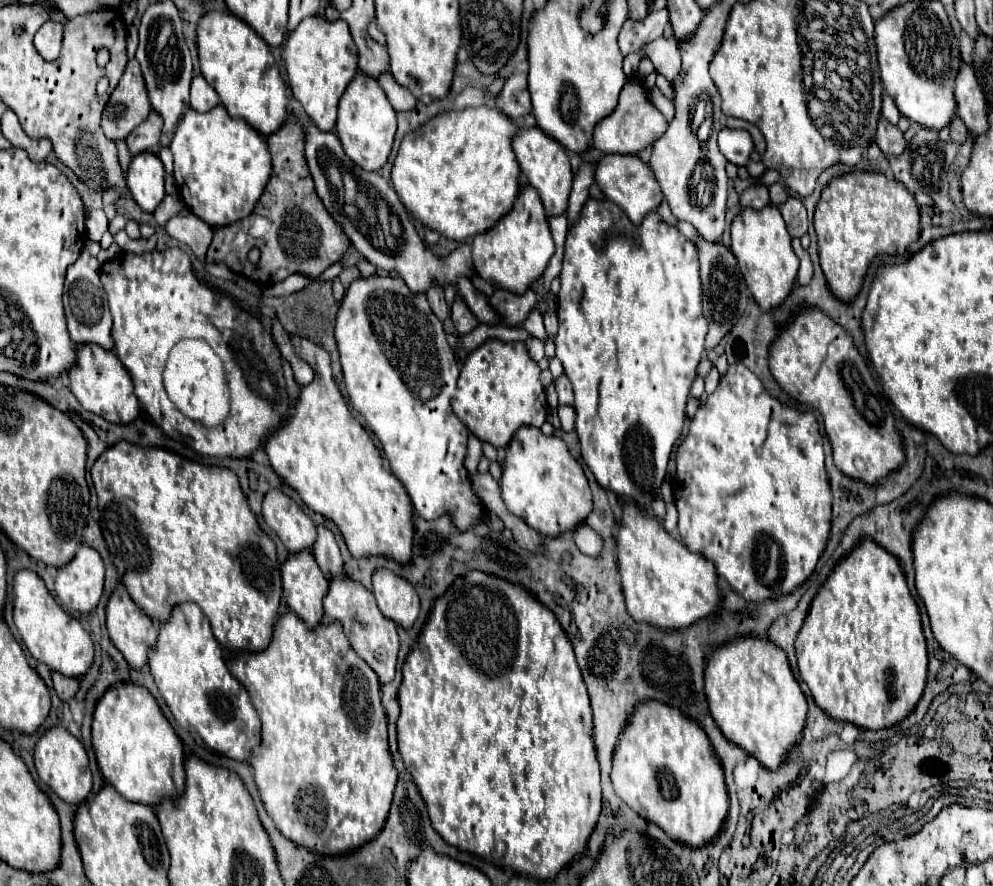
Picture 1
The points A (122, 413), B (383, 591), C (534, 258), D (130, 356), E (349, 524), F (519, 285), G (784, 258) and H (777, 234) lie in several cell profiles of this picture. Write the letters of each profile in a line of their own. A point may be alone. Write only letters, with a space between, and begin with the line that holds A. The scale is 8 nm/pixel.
A
B
C F
D
E
G H

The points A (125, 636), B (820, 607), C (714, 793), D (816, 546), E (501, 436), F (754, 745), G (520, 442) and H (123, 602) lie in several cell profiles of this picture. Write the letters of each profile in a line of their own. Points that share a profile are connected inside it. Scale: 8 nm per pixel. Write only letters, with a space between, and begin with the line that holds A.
A H
B
C
D
E
F
G

